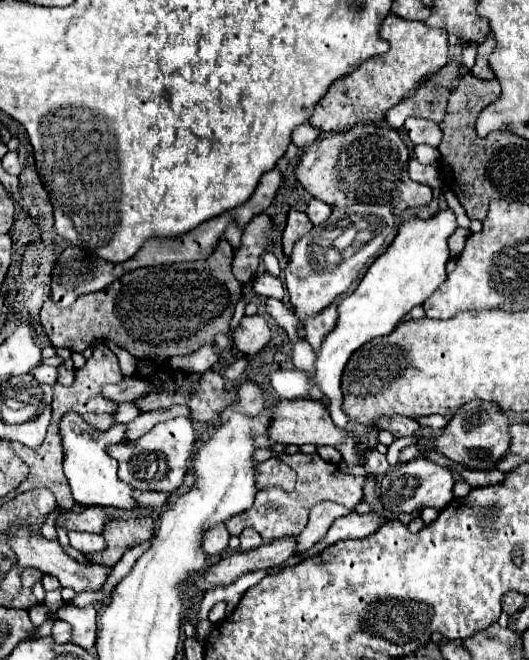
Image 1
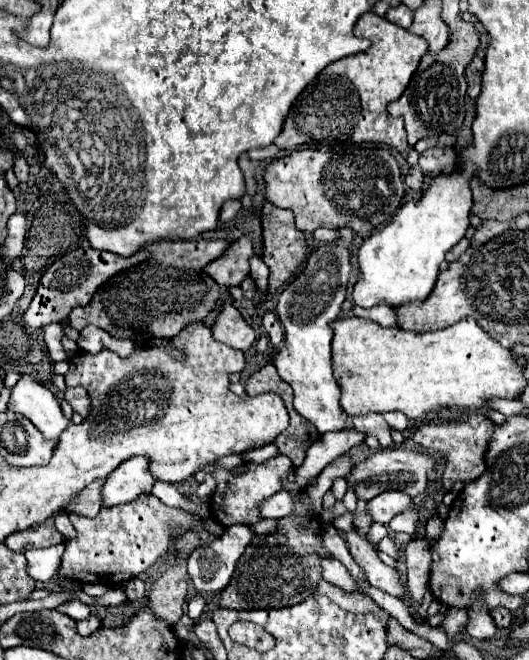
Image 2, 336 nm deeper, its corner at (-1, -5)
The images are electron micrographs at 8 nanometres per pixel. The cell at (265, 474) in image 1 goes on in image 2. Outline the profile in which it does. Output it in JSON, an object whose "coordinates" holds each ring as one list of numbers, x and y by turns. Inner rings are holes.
{"coordinates":[[104,478,94,480,90,486,86,486,86,490,82,490,82,494,78,498,74,498,74,502,70,502,70,506,66,506,66,512,74,512,74,514,82,514,86,518,96,518,98,512,102,510,102,486,104,486]]}

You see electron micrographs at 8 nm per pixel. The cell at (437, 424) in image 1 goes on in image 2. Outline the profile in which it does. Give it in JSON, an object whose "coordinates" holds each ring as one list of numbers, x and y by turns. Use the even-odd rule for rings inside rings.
{"coordinates":[[388,412,388,414,384,414,384,418,390,424,390,428,394,428,398,432,404,432,410,426,410,420,402,412]]}

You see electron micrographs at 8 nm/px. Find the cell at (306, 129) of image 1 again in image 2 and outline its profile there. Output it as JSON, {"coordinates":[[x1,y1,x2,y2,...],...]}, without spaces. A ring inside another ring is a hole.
{"coordinates":[[270,144,266,148,258,148,258,150,250,150,248,152,248,156,252,160,268,160,268,158,276,158,276,154,278,154,278,148,274,144]]}

